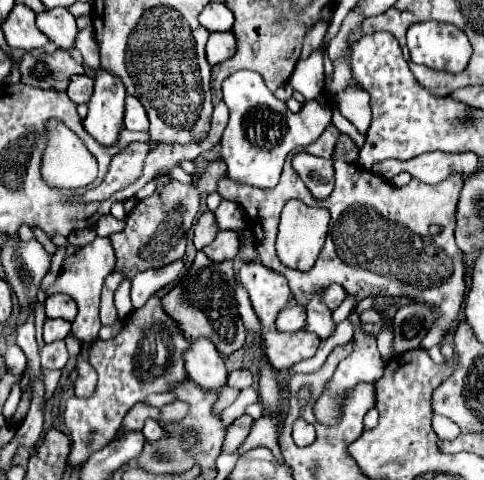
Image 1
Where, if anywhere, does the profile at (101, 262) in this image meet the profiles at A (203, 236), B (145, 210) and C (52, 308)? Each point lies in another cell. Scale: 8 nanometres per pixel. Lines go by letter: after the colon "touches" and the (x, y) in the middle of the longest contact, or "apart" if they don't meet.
A: apart
B: touches (113, 253)
C: touches (71, 297)

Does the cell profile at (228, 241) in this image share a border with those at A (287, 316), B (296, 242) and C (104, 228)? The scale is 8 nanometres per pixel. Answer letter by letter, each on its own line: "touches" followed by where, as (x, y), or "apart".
A: apart
B: apart
C: apart

